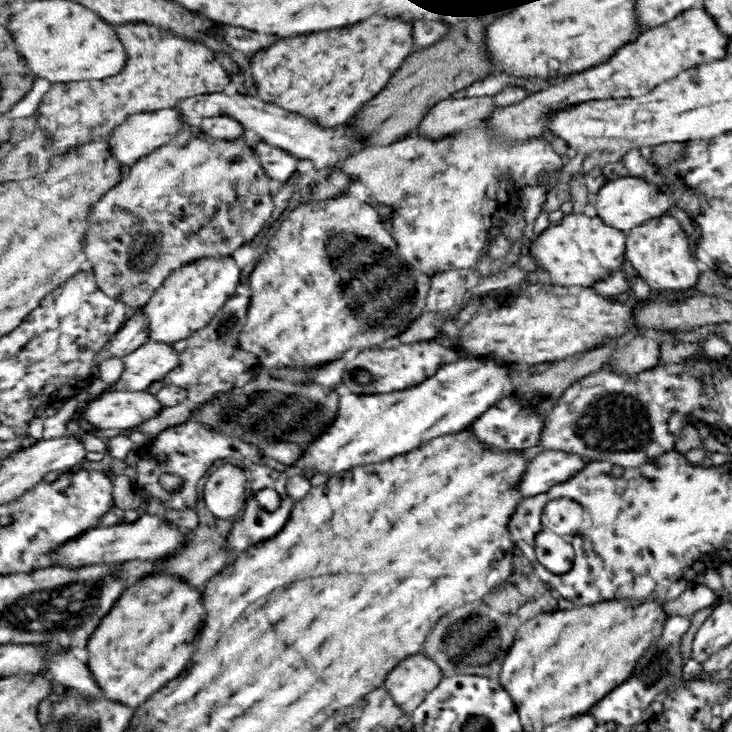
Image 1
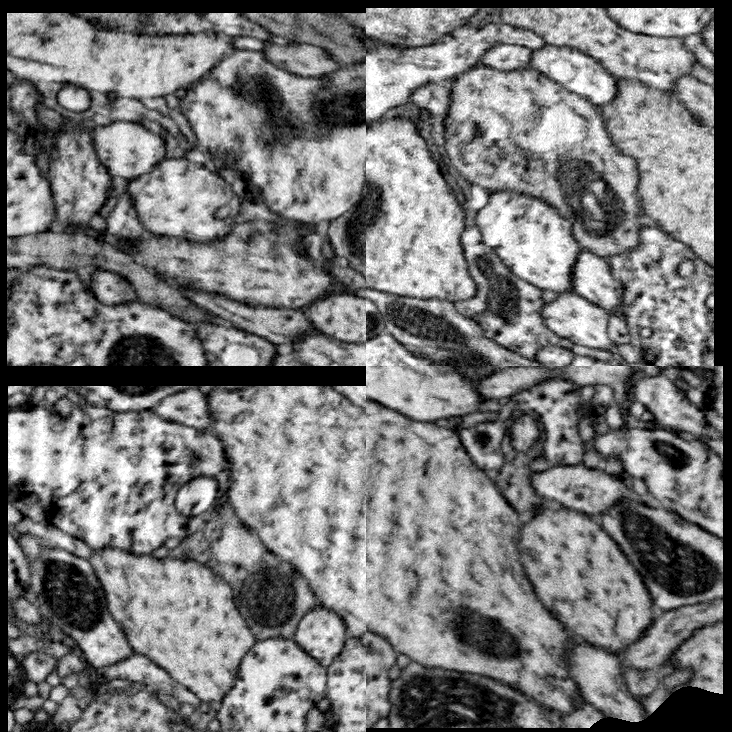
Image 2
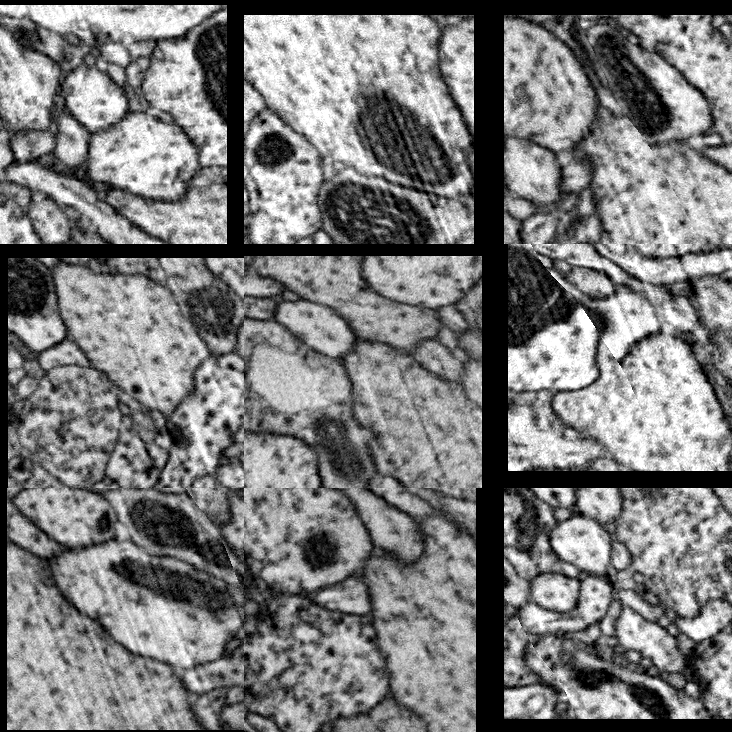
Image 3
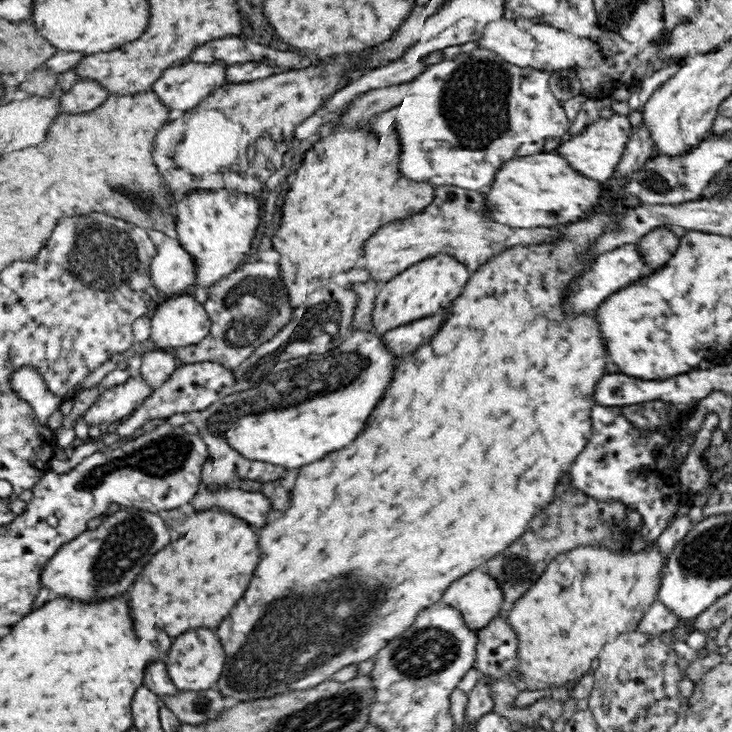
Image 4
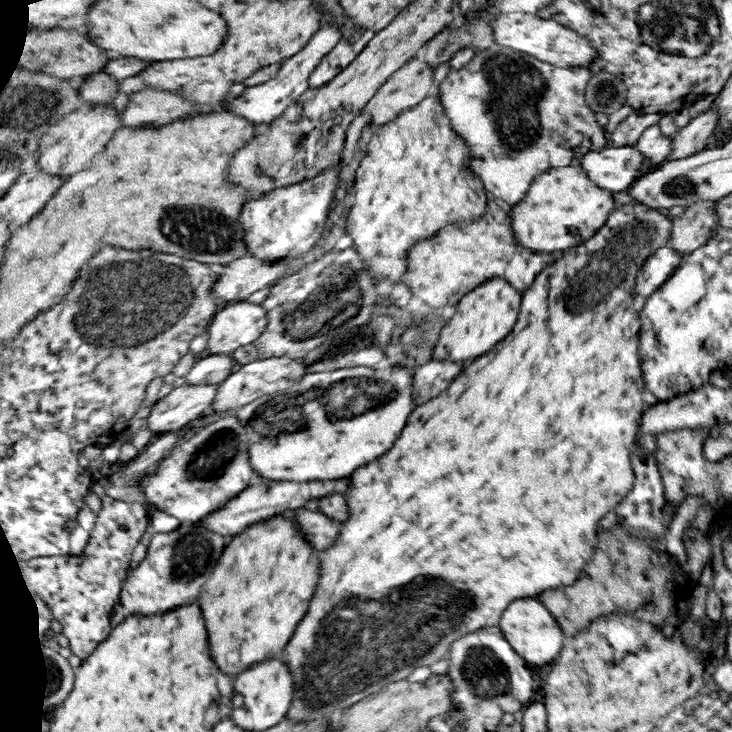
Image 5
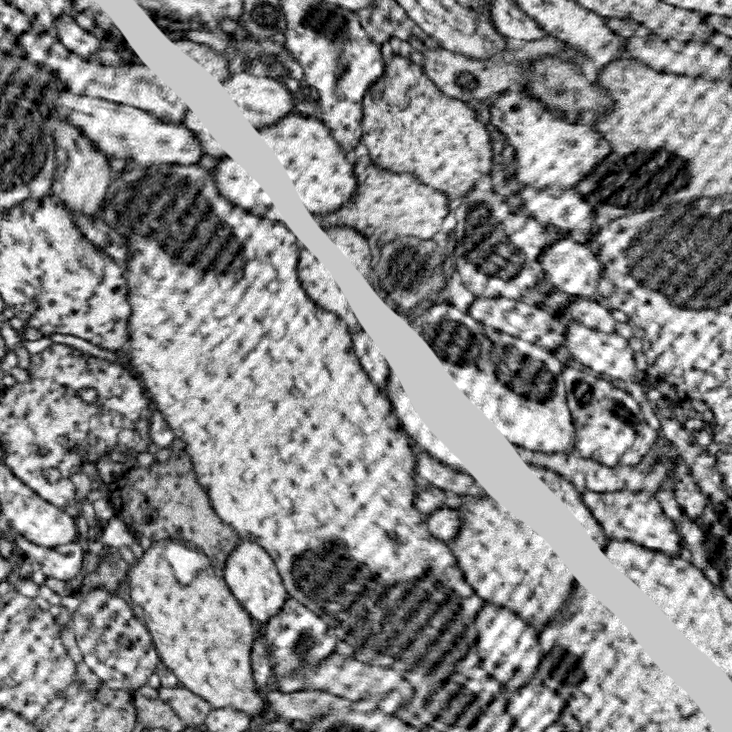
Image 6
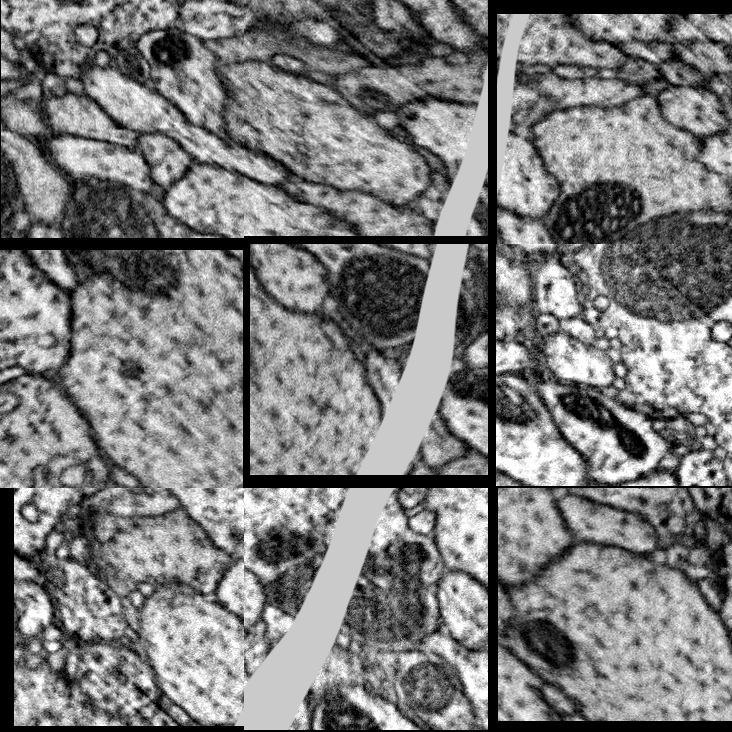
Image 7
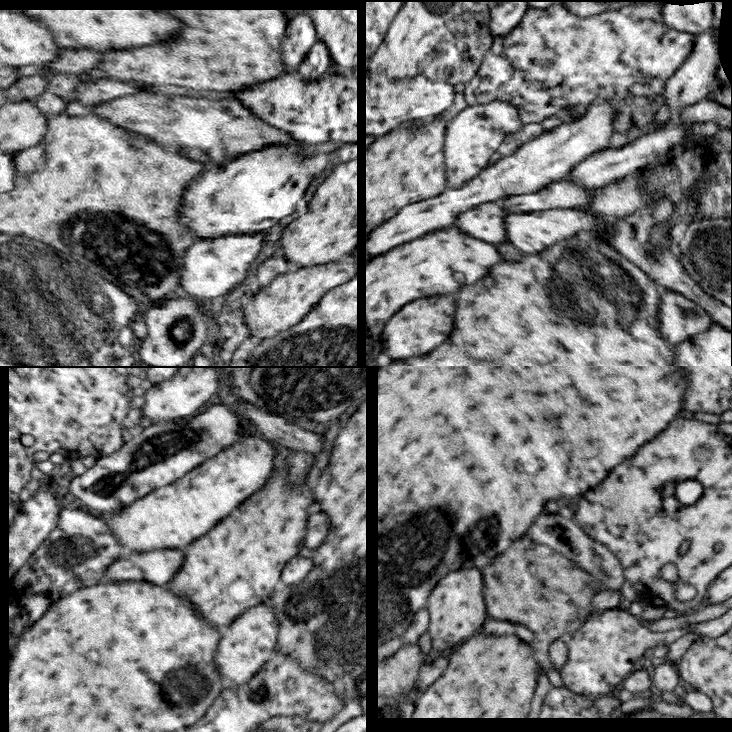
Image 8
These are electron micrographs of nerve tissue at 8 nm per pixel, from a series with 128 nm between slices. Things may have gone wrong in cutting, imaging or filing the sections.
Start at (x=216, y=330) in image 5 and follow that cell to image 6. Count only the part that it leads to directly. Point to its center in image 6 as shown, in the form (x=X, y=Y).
(x=567, y=267)

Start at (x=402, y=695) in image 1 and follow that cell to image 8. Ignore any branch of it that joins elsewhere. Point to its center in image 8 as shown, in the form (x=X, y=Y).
(x=458, y=608)

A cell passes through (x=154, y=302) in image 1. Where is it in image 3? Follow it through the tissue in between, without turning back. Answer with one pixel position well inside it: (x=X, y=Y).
(x=279, y=473)

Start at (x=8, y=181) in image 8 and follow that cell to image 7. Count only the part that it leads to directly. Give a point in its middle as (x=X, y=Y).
(x=722, y=154)

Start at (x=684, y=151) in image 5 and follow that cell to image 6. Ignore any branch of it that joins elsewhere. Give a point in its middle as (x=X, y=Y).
(x=75, y=40)

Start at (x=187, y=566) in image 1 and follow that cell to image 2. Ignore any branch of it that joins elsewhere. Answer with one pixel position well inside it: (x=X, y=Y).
(x=510, y=480)

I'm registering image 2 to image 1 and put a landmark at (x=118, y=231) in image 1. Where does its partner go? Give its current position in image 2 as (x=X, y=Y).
(x=631, y=183)

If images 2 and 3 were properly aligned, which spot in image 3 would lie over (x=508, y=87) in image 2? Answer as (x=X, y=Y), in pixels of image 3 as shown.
(x=266, y=342)

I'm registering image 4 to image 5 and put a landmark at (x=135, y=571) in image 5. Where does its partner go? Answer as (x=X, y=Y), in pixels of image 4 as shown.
(x=80, y=547)

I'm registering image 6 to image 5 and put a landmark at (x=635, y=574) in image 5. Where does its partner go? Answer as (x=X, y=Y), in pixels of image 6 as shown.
(x=163, y=490)

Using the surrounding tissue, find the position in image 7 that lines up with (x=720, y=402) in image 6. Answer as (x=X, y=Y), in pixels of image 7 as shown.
(x=716, y=407)

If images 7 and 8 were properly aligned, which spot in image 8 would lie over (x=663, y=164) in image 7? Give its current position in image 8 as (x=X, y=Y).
(x=26, y=189)

